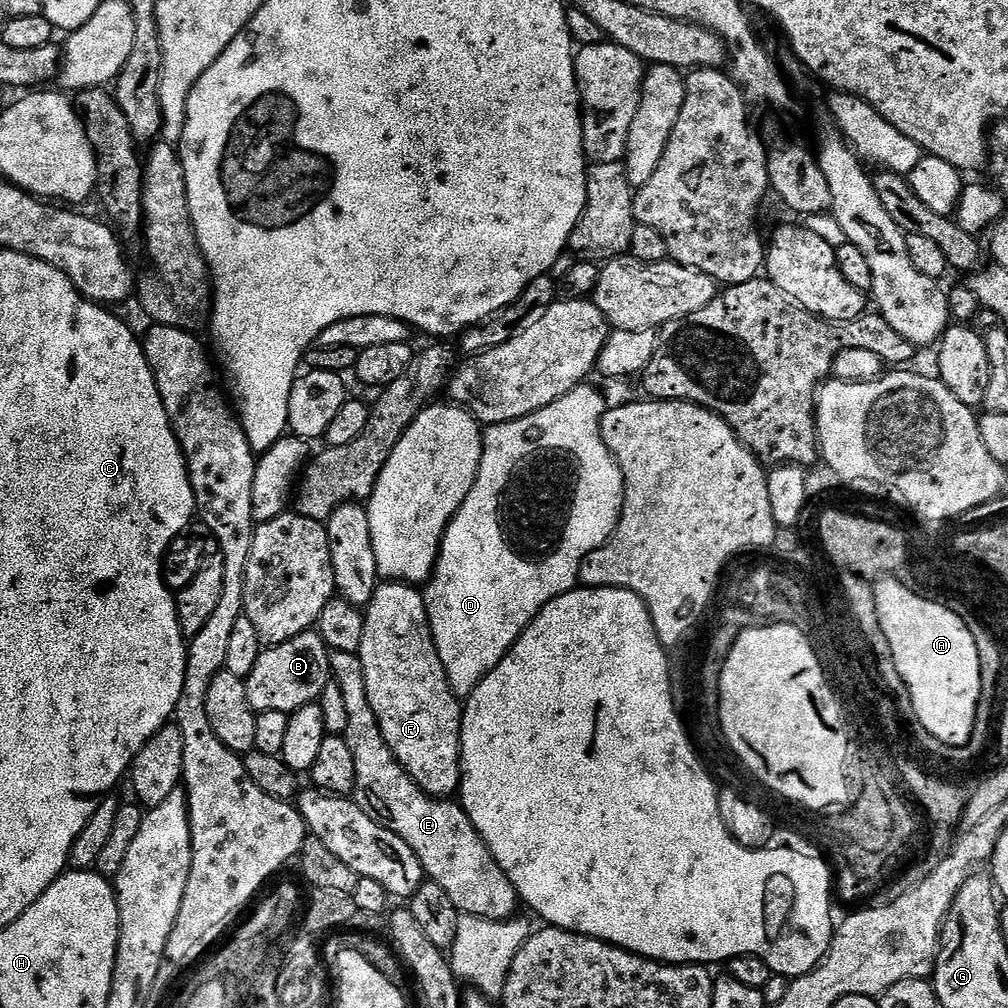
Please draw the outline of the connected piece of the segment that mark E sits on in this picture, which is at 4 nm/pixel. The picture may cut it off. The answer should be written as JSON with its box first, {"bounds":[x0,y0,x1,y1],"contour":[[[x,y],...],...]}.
{"bounds":[328,651,518,920],"contour":[[[329,651],[328,657],[332,667],[332,680],[342,690],[342,699],[346,701],[348,721],[342,735],[350,746],[350,754],[354,754],[354,770],[356,771],[354,799],[358,807],[366,810],[366,814],[370,814],[370,818],[375,824],[386,826],[386,830],[398,834],[398,838],[402,838],[402,842],[406,842],[406,846],[410,846],[410,850],[414,850],[414,858],[418,858],[425,877],[438,882],[438,886],[442,886],[442,890],[446,890],[450,902],[454,902],[454,906],[460,913],[487,920],[513,919],[517,915],[516,904],[518,905],[514,886],[510,882],[510,878],[506,878],[502,866],[498,866],[498,862],[490,854],[486,842],[476,833],[476,828],[470,822],[464,809],[451,799],[426,795],[412,781],[410,774],[406,774],[406,770],[398,762],[398,758],[392,753],[390,746],[386,746],[386,742],[382,738],[382,730],[374,718],[374,710],[370,710],[370,698],[366,698],[366,678],[359,655]]]}

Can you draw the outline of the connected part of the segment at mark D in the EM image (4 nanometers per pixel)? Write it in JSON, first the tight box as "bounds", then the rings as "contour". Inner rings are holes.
{"bounds":[424,386,624,698],"contour":[[[581,386],[570,390],[570,394],[566,394],[562,398],[558,398],[558,402],[554,402],[550,406],[546,406],[542,410],[538,410],[534,414],[530,414],[526,418],[518,418],[514,422],[502,422],[501,424],[493,424],[483,429],[484,433],[484,449],[482,450],[482,458],[478,466],[478,474],[474,478],[474,486],[470,490],[470,494],[466,498],[466,502],[462,502],[462,506],[456,512],[456,516],[449,522],[448,528],[444,531],[444,540],[440,544],[440,556],[436,560],[436,570],[432,573],[431,580],[427,581],[426,591],[424,592],[424,605],[428,611],[428,624],[432,628],[432,637],[436,643],[438,650],[438,658],[442,658],[442,666],[446,670],[446,678],[448,684],[452,688],[452,692],[458,698],[467,698],[468,695],[475,690],[479,684],[486,678],[486,674],[490,674],[490,670],[494,670],[498,666],[498,662],[502,662],[502,658],[512,649],[514,642],[521,634],[530,626],[530,622],[537,616],[544,607],[546,607],[551,600],[558,598],[562,594],[572,591],[577,587],[580,578],[580,567],[586,558],[586,554],[590,554],[594,550],[604,547],[605,544],[611,540],[614,530],[620,521],[622,514],[622,506],[624,505],[624,479],[622,478],[622,470],[616,464],[615,456],[610,454],[610,450],[606,446],[606,442],[600,433],[600,420],[604,417],[606,411],[606,403],[604,404],[604,396],[600,392],[595,392],[594,389],[588,388],[589,386]]]}

